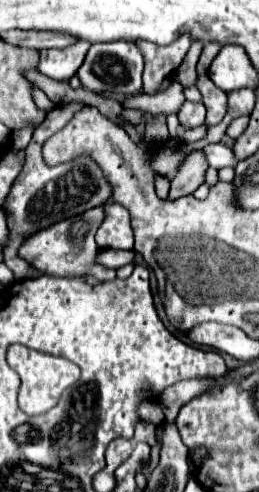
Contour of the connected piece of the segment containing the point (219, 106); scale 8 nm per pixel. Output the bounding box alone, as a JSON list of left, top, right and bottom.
[196,73,226,125]

